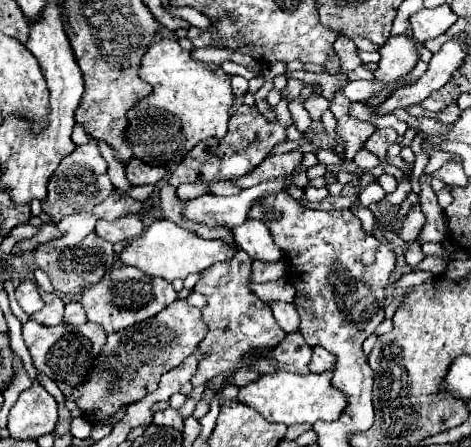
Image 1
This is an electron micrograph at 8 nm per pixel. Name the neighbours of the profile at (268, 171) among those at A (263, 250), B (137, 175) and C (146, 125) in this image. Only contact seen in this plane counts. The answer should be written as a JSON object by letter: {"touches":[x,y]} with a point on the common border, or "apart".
{"A":"apart","B":"apart","C":"apart"}

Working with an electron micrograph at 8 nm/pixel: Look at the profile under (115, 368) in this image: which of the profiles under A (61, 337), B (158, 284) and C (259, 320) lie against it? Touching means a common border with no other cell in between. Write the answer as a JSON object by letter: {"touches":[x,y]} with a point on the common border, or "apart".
{"A":{"touches":[91,368]},"B":{"touches":[143,320]},"C":{"touches":[204,324]}}

